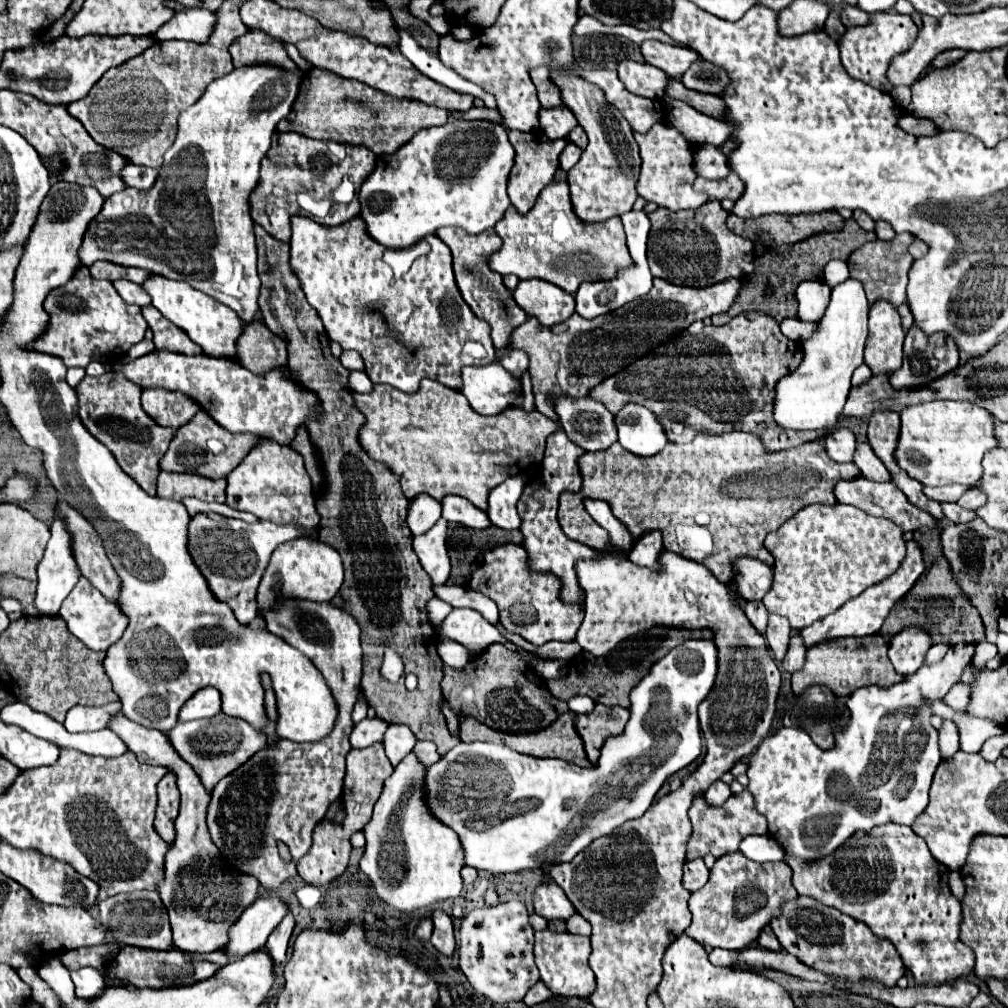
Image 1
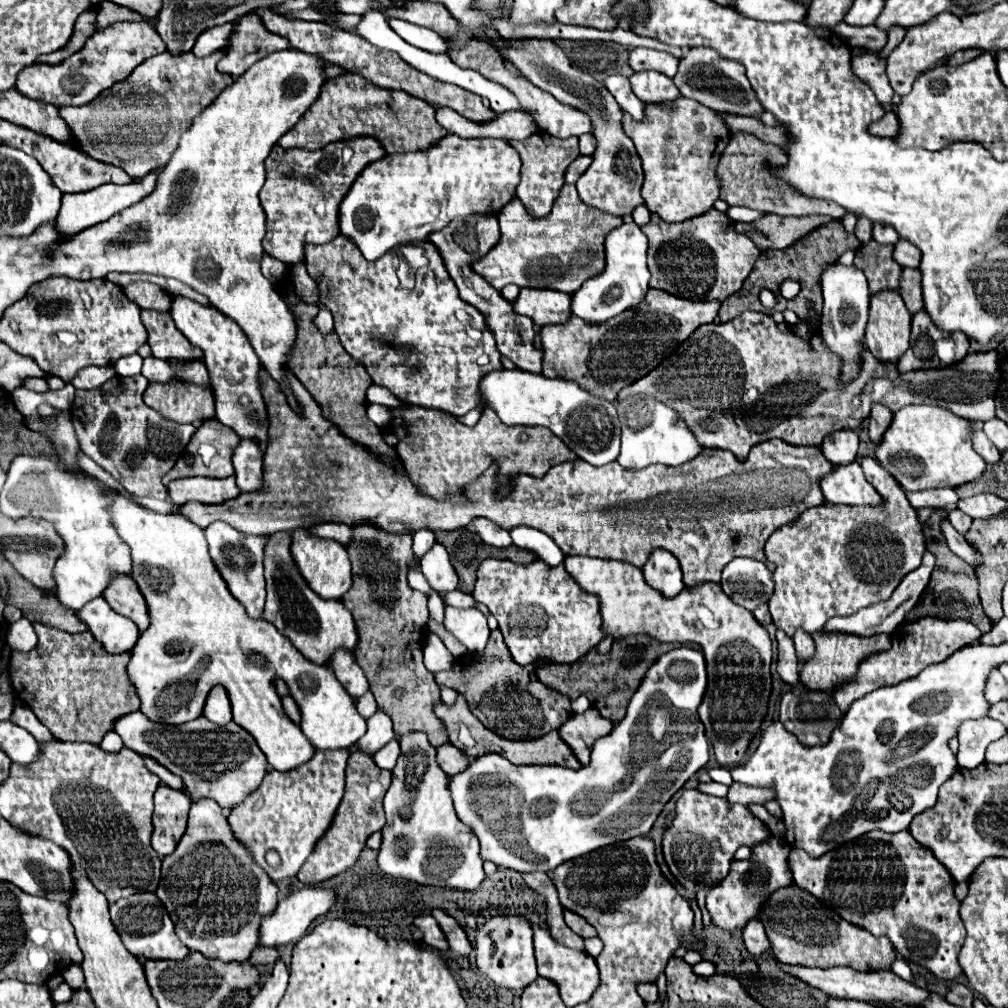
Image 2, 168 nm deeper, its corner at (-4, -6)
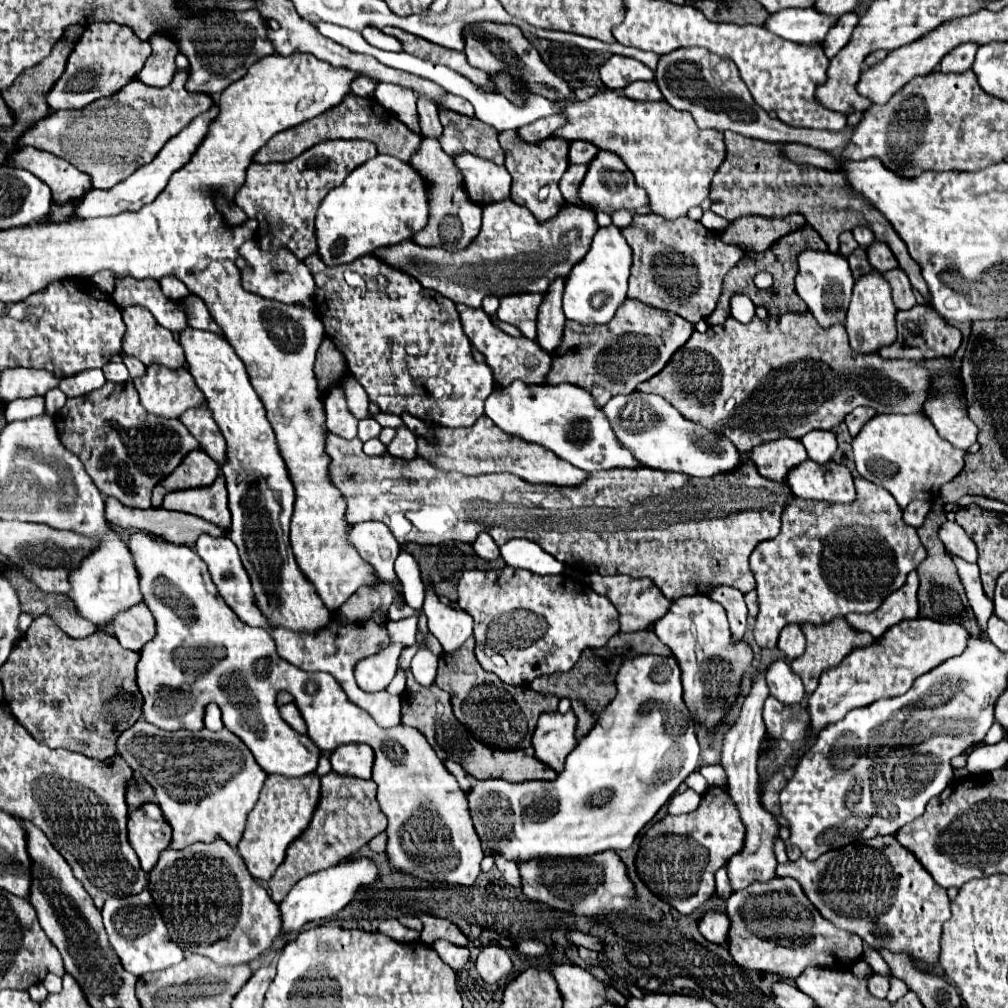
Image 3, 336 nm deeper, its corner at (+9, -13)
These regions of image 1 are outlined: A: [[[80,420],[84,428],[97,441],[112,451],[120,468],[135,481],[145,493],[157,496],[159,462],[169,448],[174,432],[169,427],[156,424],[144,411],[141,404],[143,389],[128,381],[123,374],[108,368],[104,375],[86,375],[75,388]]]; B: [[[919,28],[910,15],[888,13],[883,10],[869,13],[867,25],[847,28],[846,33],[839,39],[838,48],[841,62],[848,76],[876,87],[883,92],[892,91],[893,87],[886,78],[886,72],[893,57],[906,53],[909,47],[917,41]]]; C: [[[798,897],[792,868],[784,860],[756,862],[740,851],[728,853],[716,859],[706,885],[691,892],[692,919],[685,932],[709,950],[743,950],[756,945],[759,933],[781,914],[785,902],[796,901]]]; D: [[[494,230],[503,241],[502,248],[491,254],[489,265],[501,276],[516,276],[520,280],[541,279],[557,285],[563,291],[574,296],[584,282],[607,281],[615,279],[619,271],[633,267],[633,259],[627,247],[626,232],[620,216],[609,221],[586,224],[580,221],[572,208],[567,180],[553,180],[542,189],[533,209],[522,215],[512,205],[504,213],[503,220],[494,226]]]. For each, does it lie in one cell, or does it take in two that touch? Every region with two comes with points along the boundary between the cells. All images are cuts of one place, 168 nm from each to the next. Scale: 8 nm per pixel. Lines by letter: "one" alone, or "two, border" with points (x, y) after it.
A: one
B: one
C: one
D: one

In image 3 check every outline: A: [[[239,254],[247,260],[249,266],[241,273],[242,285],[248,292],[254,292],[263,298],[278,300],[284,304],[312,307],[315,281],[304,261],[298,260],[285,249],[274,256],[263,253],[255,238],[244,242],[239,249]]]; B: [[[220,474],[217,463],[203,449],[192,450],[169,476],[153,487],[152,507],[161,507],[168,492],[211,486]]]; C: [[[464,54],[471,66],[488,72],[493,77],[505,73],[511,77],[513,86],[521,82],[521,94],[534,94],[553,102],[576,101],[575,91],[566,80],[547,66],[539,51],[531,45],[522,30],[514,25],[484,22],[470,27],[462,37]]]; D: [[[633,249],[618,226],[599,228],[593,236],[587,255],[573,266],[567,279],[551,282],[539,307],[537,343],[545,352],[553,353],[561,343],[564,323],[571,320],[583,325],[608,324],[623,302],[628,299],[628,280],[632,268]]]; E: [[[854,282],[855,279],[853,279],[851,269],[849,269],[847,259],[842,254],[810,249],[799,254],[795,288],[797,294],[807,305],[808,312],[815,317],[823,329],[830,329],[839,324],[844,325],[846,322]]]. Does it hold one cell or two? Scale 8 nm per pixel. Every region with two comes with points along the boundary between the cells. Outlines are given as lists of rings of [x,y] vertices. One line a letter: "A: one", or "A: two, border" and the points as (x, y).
A: one
B: one
C: one
D: two, border (564, 279), (561, 309), (566, 319)
E: one

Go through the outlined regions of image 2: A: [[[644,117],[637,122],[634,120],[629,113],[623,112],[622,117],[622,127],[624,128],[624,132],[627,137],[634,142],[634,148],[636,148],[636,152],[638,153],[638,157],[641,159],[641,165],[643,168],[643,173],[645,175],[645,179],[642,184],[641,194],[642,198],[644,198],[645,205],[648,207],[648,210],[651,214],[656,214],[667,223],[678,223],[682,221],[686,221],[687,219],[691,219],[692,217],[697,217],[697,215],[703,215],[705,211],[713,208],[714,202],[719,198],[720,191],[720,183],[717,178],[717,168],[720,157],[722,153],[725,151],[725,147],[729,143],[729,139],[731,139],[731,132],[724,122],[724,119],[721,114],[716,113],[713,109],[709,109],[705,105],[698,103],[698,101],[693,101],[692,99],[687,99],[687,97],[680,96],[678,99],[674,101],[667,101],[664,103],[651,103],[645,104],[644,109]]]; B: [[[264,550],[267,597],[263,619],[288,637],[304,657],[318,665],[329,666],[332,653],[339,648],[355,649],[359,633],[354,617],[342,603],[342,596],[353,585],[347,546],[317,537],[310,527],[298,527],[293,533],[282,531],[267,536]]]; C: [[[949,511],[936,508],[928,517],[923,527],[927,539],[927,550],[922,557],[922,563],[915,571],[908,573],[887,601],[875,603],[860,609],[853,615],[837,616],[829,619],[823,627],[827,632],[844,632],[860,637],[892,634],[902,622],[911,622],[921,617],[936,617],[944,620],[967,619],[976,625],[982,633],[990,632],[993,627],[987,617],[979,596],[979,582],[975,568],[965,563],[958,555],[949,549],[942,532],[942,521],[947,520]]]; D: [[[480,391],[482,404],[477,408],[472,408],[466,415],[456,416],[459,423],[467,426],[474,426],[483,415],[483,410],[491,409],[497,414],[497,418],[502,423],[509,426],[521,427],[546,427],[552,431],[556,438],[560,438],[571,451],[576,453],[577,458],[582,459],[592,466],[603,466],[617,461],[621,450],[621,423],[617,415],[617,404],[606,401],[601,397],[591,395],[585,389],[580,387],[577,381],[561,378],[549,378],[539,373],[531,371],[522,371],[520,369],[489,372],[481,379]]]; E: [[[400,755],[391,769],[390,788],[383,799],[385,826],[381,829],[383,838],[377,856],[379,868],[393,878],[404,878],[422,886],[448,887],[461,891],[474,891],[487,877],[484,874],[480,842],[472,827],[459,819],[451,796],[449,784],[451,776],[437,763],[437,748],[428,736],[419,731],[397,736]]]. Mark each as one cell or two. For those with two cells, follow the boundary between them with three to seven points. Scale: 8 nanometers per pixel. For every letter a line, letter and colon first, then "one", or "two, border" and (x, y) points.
A: one
B: two, border (292, 533), (290, 552), (296, 568), (303, 579), (322, 598), (341, 600)
C: two, border (926, 550), (934, 556), (934, 566), (918, 602), (907, 613), (905, 621)
D: one
E: one

